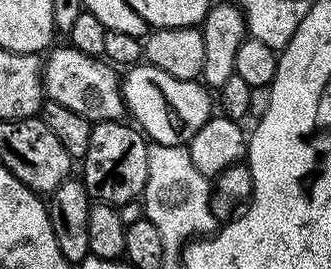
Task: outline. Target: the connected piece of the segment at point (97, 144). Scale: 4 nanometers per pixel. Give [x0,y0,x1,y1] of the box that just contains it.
[82,119,149,209]

